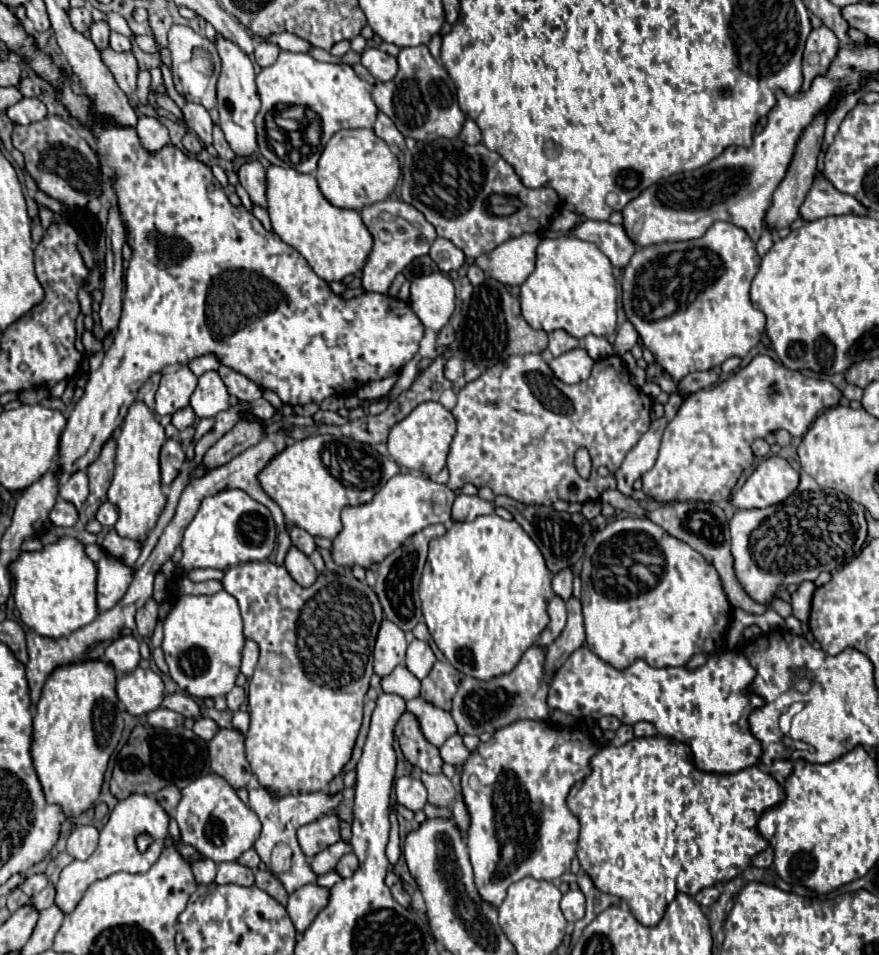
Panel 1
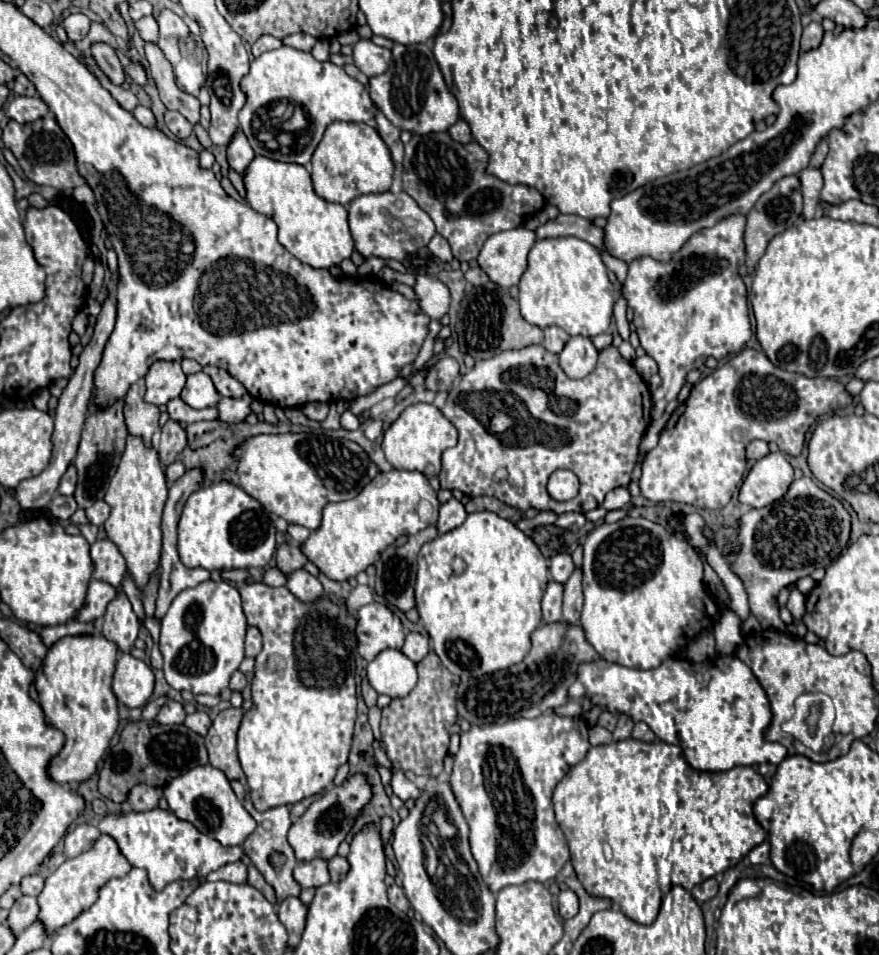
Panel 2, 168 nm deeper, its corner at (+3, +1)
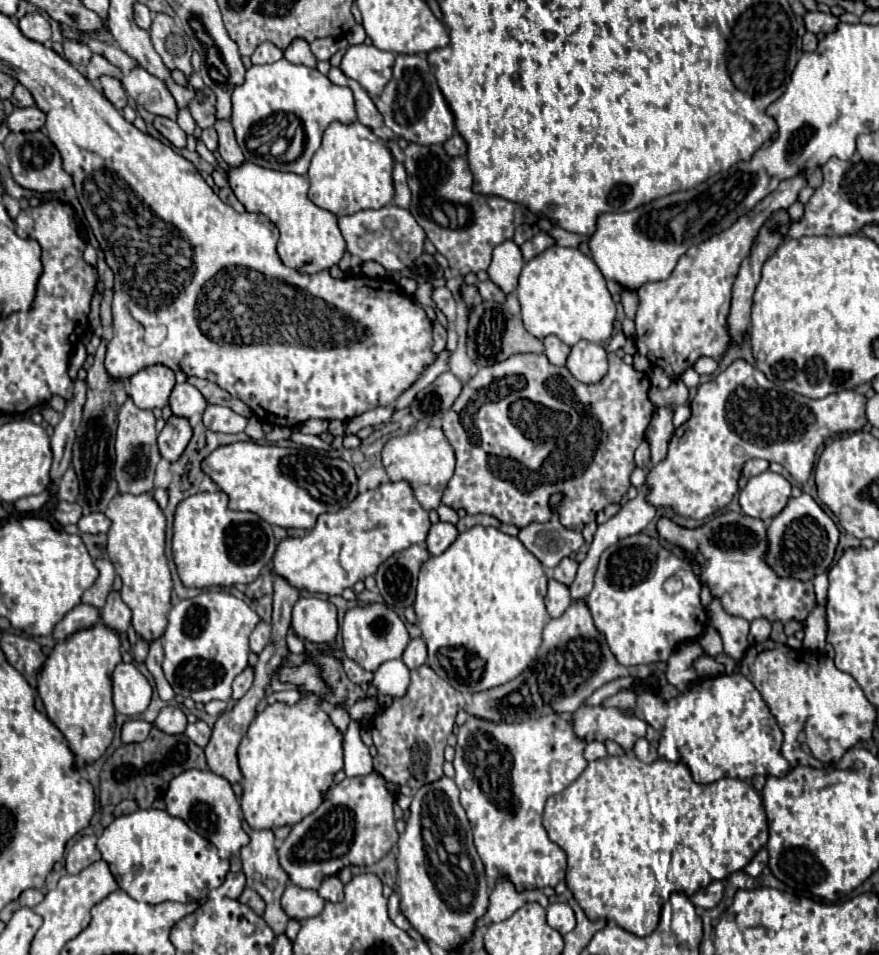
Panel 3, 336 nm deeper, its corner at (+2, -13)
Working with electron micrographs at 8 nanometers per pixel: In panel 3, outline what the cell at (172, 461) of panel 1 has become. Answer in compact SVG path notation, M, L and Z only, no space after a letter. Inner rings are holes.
M171 416L159 434L159 452L165 460L177 462L191 440L191 426L185 418Z

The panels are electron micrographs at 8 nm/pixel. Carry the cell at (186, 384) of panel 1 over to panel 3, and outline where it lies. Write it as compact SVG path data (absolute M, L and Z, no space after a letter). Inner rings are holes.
M149 366L129 380L133 402L143 410L163 408L169 404L169 394L175 386L175 374L167 366Z

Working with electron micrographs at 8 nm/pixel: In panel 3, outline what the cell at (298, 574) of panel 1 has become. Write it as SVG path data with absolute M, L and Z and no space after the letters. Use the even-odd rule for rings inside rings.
M299 598L293 606L291 628L311 642L329 642L337 634L337 608L321 598Z

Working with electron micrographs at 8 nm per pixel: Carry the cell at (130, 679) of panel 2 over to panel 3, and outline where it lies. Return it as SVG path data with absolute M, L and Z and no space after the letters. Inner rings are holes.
M121 662L113 672L113 704L119 714L143 714L151 702L153 688L135 664Z

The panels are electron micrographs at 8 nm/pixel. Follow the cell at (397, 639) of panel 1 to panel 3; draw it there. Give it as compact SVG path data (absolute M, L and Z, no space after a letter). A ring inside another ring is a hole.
M369 604L361 608L351 608L343 620L343 652L347 658L355 660L361 668L375 672L383 662L401 658L409 644L409 634L401 618L385 604Z

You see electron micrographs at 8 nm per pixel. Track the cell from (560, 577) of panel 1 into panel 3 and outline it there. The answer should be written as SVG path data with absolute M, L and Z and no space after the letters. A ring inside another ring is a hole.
M563 558L553 570L553 578L565 586L571 586L575 574L577 574L577 562L573 558Z

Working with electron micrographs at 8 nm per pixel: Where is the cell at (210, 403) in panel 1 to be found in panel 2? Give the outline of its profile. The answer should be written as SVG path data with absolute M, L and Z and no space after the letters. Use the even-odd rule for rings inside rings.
M198 372L198 374L190 374L188 376L180 398L190 408L202 410L202 408L218 404L220 394L216 392L216 388L212 388L212 380L208 380L208 376L204 376L204 372Z

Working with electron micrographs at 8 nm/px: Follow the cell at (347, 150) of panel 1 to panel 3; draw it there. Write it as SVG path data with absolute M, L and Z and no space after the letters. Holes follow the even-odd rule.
M333 122L325 134L323 144L315 152L309 166L309 198L323 210L333 212L335 216L355 214L367 208L383 208L393 200L393 156L387 144L377 138L361 122L349 126Z

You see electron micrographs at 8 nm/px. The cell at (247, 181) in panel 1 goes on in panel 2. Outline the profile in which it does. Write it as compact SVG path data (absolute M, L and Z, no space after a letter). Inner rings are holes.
M236 130L236 134L232 136L226 152L228 152L228 164L230 164L238 174L244 174L244 168L246 168L246 166L250 164L250 160L254 158L254 152L252 152L250 144L248 144L244 132L240 132L240 130Z

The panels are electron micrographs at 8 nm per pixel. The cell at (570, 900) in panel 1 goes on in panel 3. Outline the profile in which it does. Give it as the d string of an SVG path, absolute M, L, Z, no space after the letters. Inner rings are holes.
M551 904L547 908L547 922L551 928L555 928L559 934L567 934L575 928L575 914L569 904Z

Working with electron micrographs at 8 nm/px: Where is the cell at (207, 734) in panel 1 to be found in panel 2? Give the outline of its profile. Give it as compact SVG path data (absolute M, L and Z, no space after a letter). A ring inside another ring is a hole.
M198 710L198 712L194 712L194 714L188 714L188 716L186 716L186 720L184 720L184 724L186 724L188 728L192 728L196 734L206 736L206 732L208 732L208 728L210 728L212 720L208 718L208 714L206 714L206 712Z

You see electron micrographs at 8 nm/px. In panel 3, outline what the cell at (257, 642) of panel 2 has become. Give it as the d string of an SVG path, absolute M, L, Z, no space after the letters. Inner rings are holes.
M259 622L251 634L251 652L261 654L261 650L269 644L269 638L271 638L271 626L265 622Z

